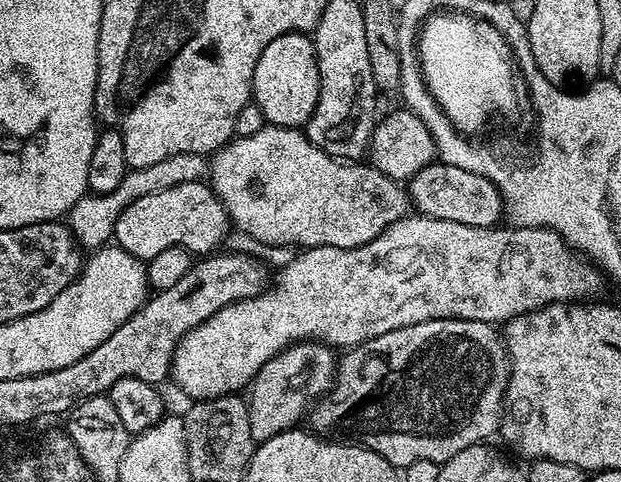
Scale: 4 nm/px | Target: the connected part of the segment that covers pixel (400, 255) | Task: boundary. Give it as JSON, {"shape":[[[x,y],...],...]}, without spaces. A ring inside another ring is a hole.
{"shape":[[[417,213],[409,214],[407,217],[402,218],[396,221],[394,224],[388,225],[386,229],[379,236],[377,236],[374,240],[368,241],[367,244],[360,245],[356,248],[328,248],[328,247],[307,247],[305,249],[299,250],[297,254],[295,254],[294,259],[291,263],[288,264],[287,267],[281,268],[277,272],[278,275],[273,276],[272,282],[267,286],[265,291],[259,293],[256,297],[252,297],[251,299],[241,299],[238,303],[233,303],[232,305],[228,305],[224,309],[220,309],[216,313],[212,313],[212,317],[208,317],[208,321],[204,321],[200,325],[196,325],[189,333],[183,337],[183,339],[178,342],[176,345],[176,349],[174,350],[174,356],[172,357],[172,365],[170,366],[170,374],[169,378],[171,380],[174,379],[174,383],[179,387],[180,390],[183,391],[184,394],[187,395],[187,400],[190,401],[201,401],[204,399],[215,399],[216,397],[220,397],[221,395],[232,395],[242,390],[249,388],[251,381],[256,377],[256,373],[260,373],[260,369],[264,365],[268,365],[268,361],[272,361],[272,357],[276,357],[281,353],[285,347],[290,347],[294,343],[305,343],[307,341],[317,341],[319,343],[326,344],[327,347],[331,349],[339,349],[338,347],[342,347],[341,349],[349,349],[351,347],[356,347],[360,343],[366,343],[370,339],[375,339],[376,337],[380,337],[384,333],[392,333],[392,329],[404,329],[408,325],[416,325],[417,323],[423,323],[424,321],[428,321],[429,319],[479,319],[480,321],[484,321],[485,323],[489,323],[491,325],[502,325],[507,321],[514,319],[518,315],[527,315],[530,311],[538,311],[542,307],[547,307],[548,305],[552,305],[553,303],[573,303],[577,304],[579,301],[590,301],[595,297],[601,296],[598,295],[602,291],[602,279],[604,280],[604,275],[601,270],[595,264],[591,263],[589,259],[586,258],[585,255],[577,252],[574,248],[568,246],[565,241],[560,237],[560,233],[556,233],[552,229],[548,229],[547,227],[516,227],[513,225],[499,225],[497,227],[477,227],[476,225],[460,225],[456,221],[440,221],[439,219],[433,219],[432,217],[428,217],[427,215],[419,215]]]}

